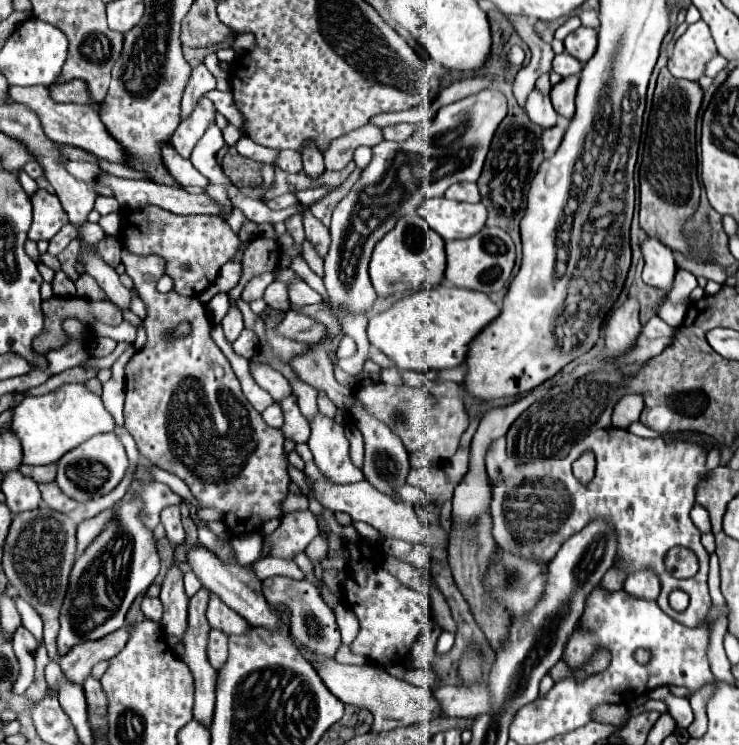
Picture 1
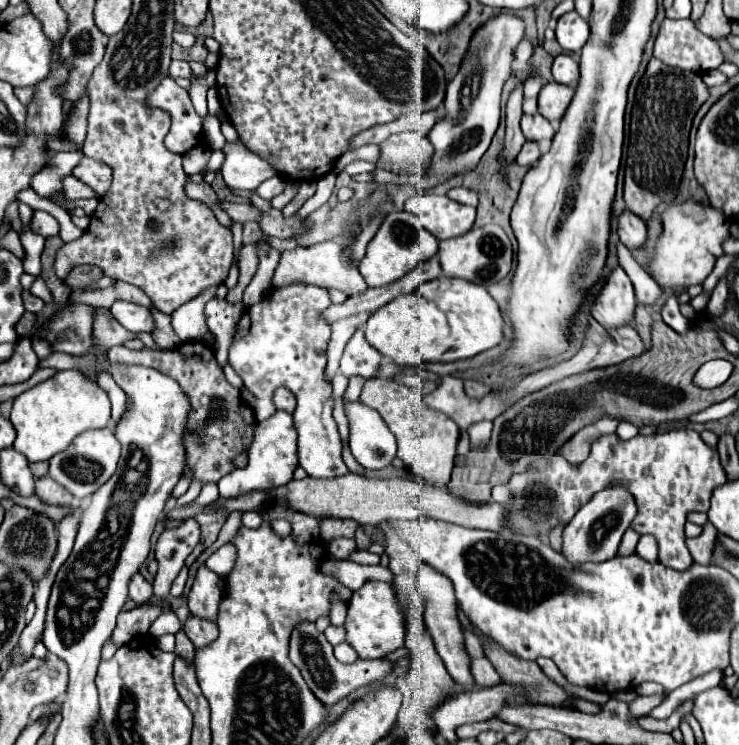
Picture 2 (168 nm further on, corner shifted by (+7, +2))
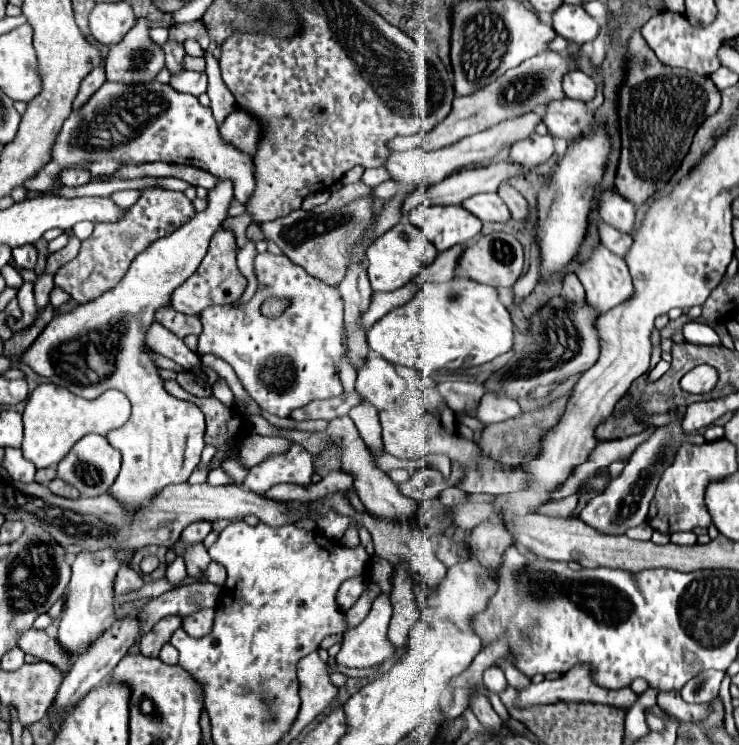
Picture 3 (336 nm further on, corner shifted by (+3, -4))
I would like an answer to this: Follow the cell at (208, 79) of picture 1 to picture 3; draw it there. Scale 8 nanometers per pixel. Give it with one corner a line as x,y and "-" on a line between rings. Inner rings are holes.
168,41
164,43
164,51
166,51
166,69
172,73
172,75
178,75
184,71
184,47
174,43
174,41

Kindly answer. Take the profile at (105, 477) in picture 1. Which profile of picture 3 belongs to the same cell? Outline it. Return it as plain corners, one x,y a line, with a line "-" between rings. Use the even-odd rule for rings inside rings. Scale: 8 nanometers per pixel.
86,435
80,439
72,451
60,461
58,465
58,477
64,479
68,485
76,487
82,497
98,497
108,491
108,487
116,481
116,475
120,473
122,455
116,451
106,437
100,435

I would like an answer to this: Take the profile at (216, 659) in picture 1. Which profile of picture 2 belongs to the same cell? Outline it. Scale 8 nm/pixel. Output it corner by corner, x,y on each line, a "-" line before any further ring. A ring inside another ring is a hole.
190,615
184,623
184,633
194,643
194,647
206,647
208,643
212,643
218,637
218,627
214,621

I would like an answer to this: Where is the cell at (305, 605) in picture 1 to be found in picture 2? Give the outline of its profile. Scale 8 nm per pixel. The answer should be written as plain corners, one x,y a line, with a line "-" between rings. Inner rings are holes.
300,623
296,627
296,631
292,633
290,659
300,669
304,681
308,683
308,687
312,689
316,699
322,701
322,705
328,705
328,707
334,705
336,701
340,701
342,697
346,697
348,693
352,693
354,689
358,689
362,685
368,685
372,681
384,679
392,671
392,663
384,661
384,659
356,661
356,663
350,663
350,665
338,663
334,653
332,653
332,645
326,641
324,633
316,631
314,623

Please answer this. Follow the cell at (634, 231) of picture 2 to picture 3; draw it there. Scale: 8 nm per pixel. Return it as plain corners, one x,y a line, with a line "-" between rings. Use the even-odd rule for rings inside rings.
606,191
600,197
600,217
626,235
632,235
636,229
634,211
634,205
620,197
616,191

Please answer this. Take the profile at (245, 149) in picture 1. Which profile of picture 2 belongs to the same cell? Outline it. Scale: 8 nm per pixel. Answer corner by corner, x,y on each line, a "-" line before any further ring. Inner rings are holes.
222,150
213,151
207,166
202,171
202,174
205,175
204,173
210,171
217,172
220,169
224,159
225,159
225,155

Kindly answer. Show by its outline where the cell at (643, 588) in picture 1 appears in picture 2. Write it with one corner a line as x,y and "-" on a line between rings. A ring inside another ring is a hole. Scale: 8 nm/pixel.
642,535
638,541
638,547
636,547
636,553
646,561
656,561
658,559
658,545
656,545
654,537

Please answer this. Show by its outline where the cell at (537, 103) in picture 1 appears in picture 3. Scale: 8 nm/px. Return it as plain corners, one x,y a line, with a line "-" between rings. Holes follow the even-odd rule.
532,133
530,137
512,145
508,161
514,161
530,171
536,165
544,163
552,153
554,153
554,137
550,133
548,135

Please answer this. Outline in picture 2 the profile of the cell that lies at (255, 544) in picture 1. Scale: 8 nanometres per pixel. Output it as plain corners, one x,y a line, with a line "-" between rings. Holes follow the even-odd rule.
228,543
222,545
216,553
212,553
208,559
206,559
206,567
212,569
214,573
218,573
220,577
226,577
228,571
232,569
234,565
234,559
236,559
236,549
232,549

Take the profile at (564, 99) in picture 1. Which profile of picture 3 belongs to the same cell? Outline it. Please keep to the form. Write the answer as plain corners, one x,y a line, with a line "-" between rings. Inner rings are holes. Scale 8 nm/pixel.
568,97
552,101
546,105
542,121
548,127
548,133
572,141
592,123
594,115
582,101
572,101

